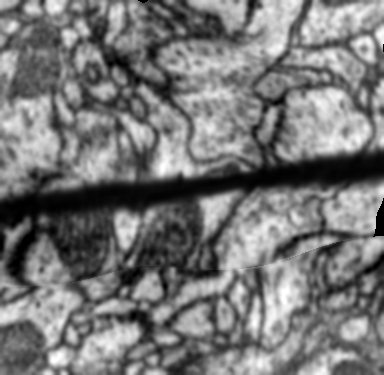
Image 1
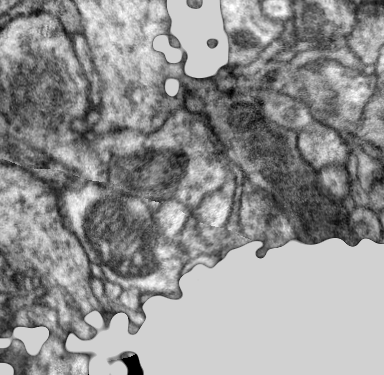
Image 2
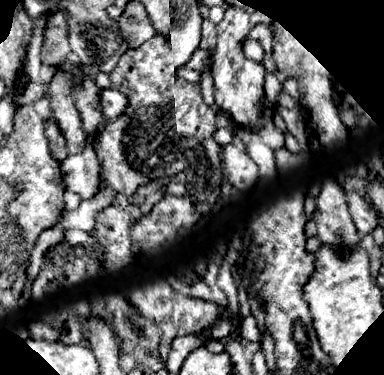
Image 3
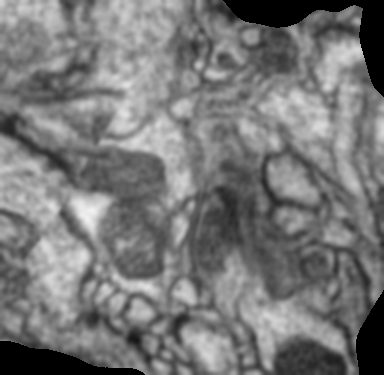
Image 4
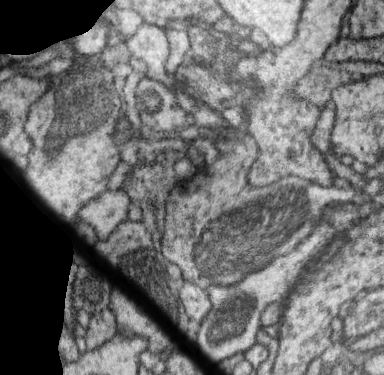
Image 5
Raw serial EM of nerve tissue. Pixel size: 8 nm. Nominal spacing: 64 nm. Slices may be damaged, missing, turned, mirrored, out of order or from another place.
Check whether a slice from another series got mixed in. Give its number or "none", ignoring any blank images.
none

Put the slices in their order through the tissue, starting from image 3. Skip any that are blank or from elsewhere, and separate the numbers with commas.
3, 5, 1, 4, 2

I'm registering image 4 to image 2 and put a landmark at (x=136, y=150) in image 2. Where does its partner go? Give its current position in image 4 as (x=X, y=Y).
(x=106, y=150)

